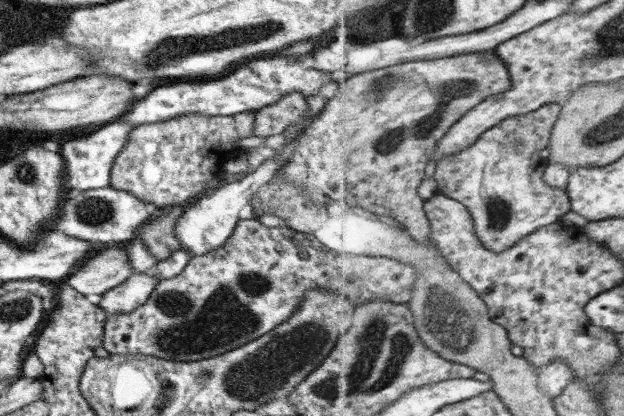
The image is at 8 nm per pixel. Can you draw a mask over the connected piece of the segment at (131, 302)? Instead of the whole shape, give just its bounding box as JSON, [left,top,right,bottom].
[98,271,159,316]

